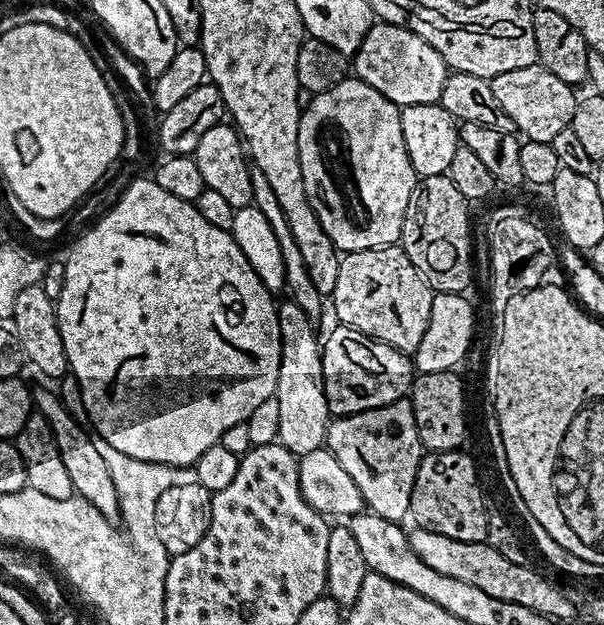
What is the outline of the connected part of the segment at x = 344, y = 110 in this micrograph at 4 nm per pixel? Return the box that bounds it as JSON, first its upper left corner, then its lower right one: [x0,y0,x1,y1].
[298,76,420,254]

